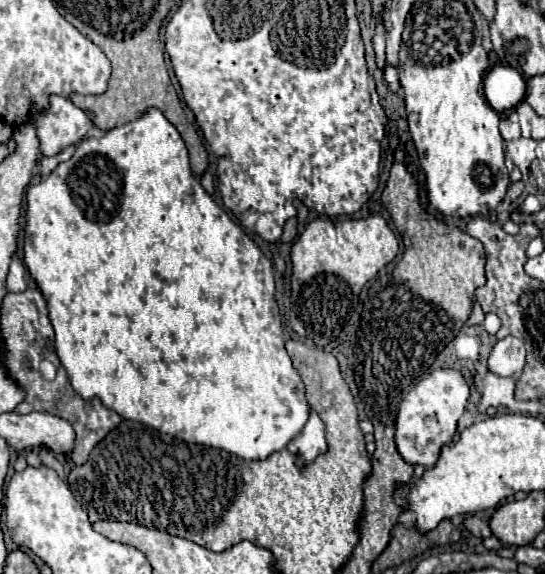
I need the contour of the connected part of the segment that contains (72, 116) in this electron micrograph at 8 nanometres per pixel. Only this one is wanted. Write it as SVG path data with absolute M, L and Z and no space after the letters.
M50 96L50 110L36 120L36 132L44 156L56 156L68 146L76 146L92 128L94 122L90 116L62 96Z

